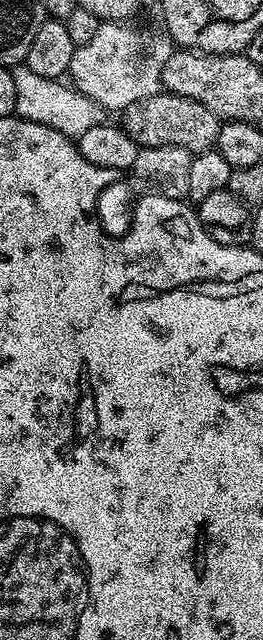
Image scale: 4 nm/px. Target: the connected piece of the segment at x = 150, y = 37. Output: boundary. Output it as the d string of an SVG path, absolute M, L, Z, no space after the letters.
M130 21L99 22L92 41L88 41L88 45L75 47L68 72L69 82L76 90L92 97L92 101L96 101L110 113L121 113L128 105L132 105L132 101L144 101L144 97L152 97L163 90L164 61L168 61L170 56L172 40L161 30L158 32L149 31L146 27L134 28L132 24Z

